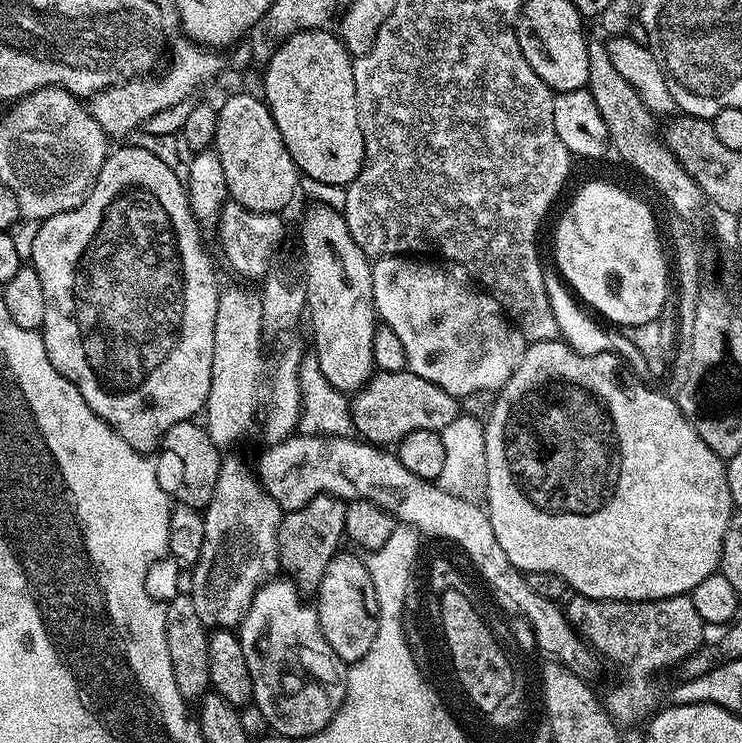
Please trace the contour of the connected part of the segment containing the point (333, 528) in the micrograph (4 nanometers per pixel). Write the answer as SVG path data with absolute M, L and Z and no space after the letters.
M337 496L310 498L306 506L293 512L285 511L281 515L278 526L280 566L301 593L315 593L316 587L322 582L322 574L326 574L326 566L330 566L337 552L341 551L340 540L345 539L345 526L346 503Z

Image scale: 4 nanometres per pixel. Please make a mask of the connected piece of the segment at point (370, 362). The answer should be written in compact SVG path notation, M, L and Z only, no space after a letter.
M316 202L305 214L300 224L300 248L304 251L302 275L308 295L306 320L312 323L312 348L318 365L337 391L354 394L374 374L374 338L378 329L378 313L374 306L373 261L362 250L362 246L354 242L348 223L344 221L343 211L329 208L323 202Z

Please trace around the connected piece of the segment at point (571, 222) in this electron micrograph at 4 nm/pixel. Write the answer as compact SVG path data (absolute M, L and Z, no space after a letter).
M592 180L582 185L556 224L555 267L560 276L593 313L601 312L616 326L659 321L668 292L670 296L670 260L667 255L664 257L659 230L651 228L651 222L640 217L639 198L604 180Z

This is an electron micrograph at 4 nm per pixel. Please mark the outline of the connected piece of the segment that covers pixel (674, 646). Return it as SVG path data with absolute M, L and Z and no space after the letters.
M573 595L571 599L566 604L566 615L572 627L605 661L613 660L624 671L624 677L608 693L603 693L604 707L608 709L617 725L639 725L639 720L643 721L657 707L656 688L652 685L651 676L663 668L675 669L681 660L688 657L688 653L696 651L705 643L706 625L698 610L694 610L691 595L667 596L661 600L595 600L577 595Z

